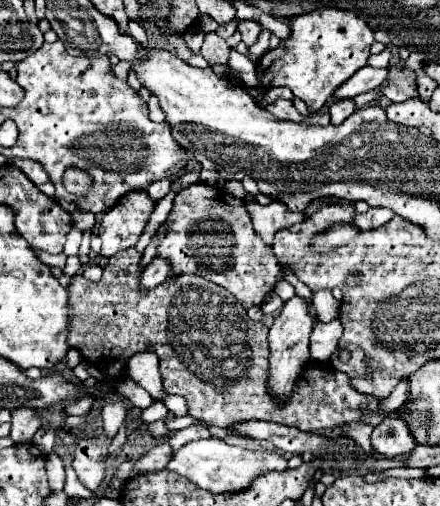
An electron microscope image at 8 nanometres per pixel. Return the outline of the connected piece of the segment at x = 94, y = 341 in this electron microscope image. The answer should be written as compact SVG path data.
M132 247L110 257L104 267L102 279L90 283L86 279L74 279L68 287L70 293L70 327L68 327L68 345L78 349L80 355L100 369L110 379L122 379L126 361L138 351L154 351L160 357L160 375L166 393L182 395L188 403L188 415L216 427L230 427L234 421L274 421L282 425L294 425L300 431L322 431L330 427L340 427L348 423L364 423L368 415L380 413L382 399L358 393L350 385L346 373L328 367L316 361L306 363L300 371L292 393L286 401L278 401L268 393L268 327L248 319L246 309L236 301L232 293L224 287L214 285L196 275L184 275L180 281L166 281L144 297L138 293L138 275L140 275L140 253Z

